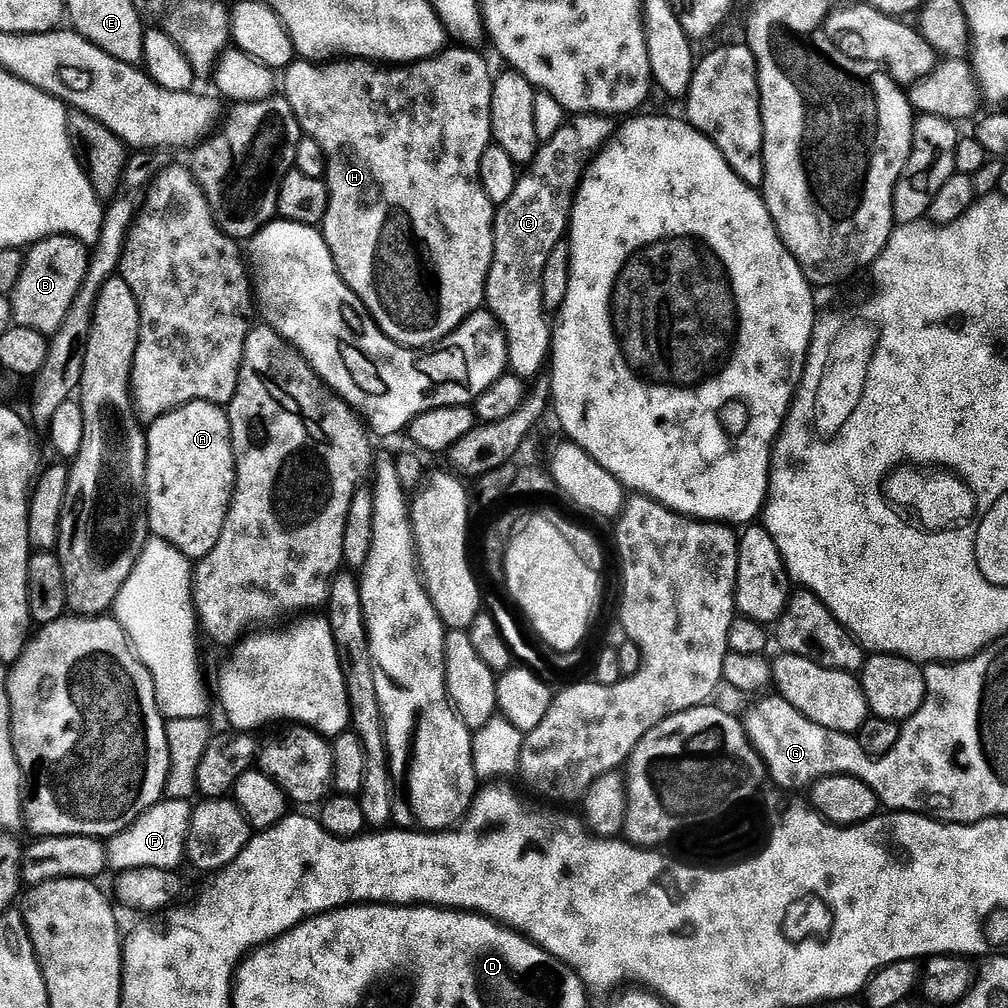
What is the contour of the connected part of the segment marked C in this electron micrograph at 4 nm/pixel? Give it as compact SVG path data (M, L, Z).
M576 114L571 117L556 134L548 141L541 143L533 158L528 172L519 177L514 194L499 205L496 214L496 229L494 230L494 258L488 271L488 285L484 291L487 311L500 321L504 336L508 340L508 368L521 378L536 376L545 371L546 361L550 356L552 346L552 328L549 317L544 311L542 302L542 286L540 279L546 266L546 258L565 239L572 202L576 189L580 187L580 178L592 153L605 143L605 121L596 114Z

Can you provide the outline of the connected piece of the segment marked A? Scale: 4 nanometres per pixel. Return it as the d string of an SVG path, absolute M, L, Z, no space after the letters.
M196 400L193 404L183 404L172 412L167 412L162 418L151 421L148 433L148 473L146 474L146 491L148 494L148 526L151 535L158 540L170 542L170 546L178 549L183 556L193 562L203 560L218 542L222 534L222 526L228 517L228 508L232 504L232 492L236 488L236 459L232 453L232 428L228 424L227 411L221 405L208 404L204 400Z

